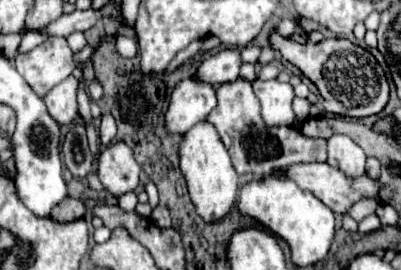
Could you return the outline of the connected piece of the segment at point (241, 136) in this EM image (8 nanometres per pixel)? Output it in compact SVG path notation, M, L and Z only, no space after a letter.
M244 79L234 83L224 83L216 89L218 105L206 117L220 135L226 151L232 157L232 165L238 175L266 175L278 167L288 167L292 163L312 163L326 161L326 141L300 135L294 127L264 127L260 117L260 101L252 91L252 85Z

